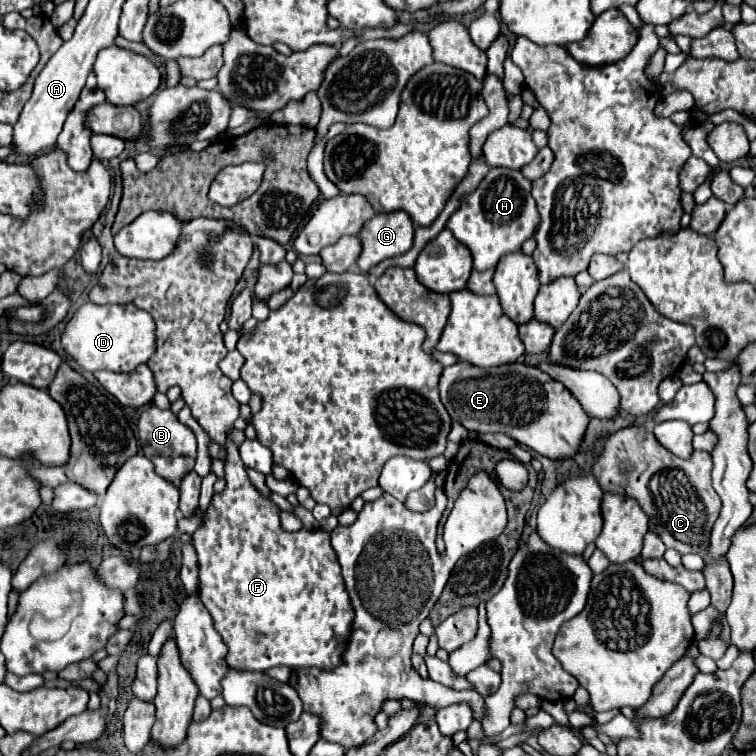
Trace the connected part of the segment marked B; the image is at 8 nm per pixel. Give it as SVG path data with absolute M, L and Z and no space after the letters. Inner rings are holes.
M156 405L146 407L142 411L142 415L140 415L140 421L138 421L138 439L140 439L142 453L146 457L150 457L150 461L156 467L156 471L162 477L166 477L168 481L174 481L178 485L180 479L184 477L184 473L194 469L194 459L196 459L194 433L190 431L190 427L182 425L178 421L178 417L170 409L162 411Z

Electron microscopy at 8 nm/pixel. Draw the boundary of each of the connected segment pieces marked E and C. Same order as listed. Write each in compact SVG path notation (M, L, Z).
M458 361L442 371L438 389L450 417L468 431L504 433L548 459L574 457L590 421L578 399L562 383L538 367L518 361L494 369L478 369Z
M650 423L632 425L606 439L592 473L604 491L624 493L638 499L642 511L650 519L650 531L656 531L666 547L676 549L680 555L704 555L708 551L710 531L720 509L718 495L710 485L710 453L694 451L690 459L680 459L658 445Z

